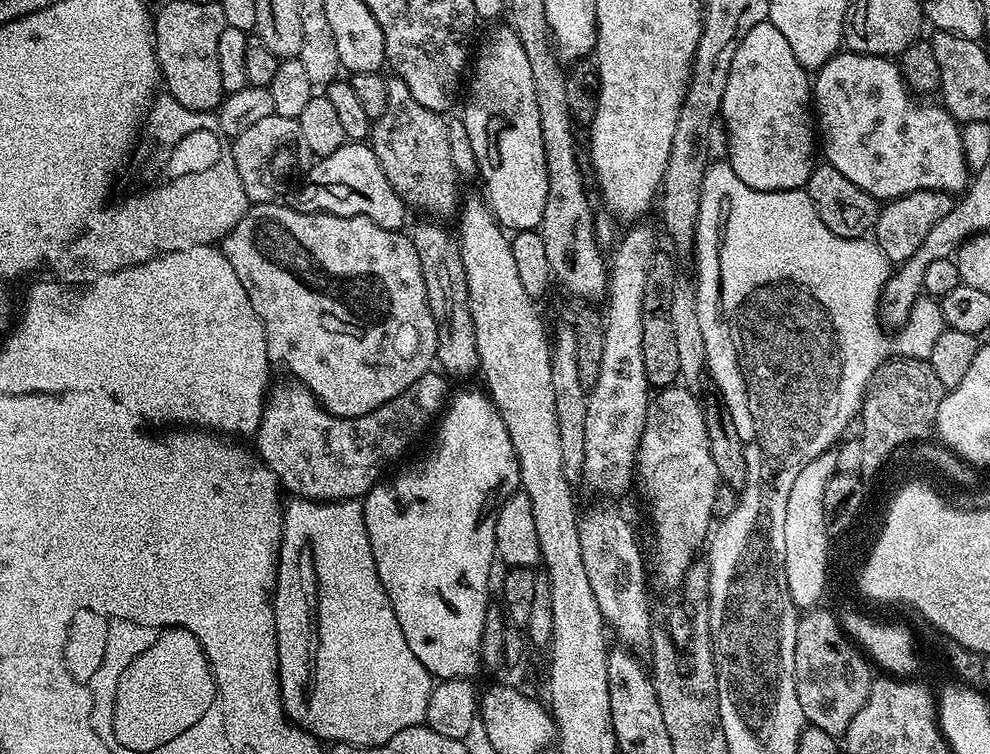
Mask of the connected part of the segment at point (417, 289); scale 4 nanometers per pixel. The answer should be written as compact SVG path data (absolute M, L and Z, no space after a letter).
M273 202L270 204L252 204L248 213L224 235L222 247L226 258L230 258L230 266L234 266L234 274L238 274L238 282L246 289L250 297L250 306L254 306L254 314L264 327L266 334L266 350L269 361L280 368L285 368L291 379L299 380L306 385L320 401L326 411L335 416L361 416L370 414L378 406L390 402L390 398L398 398L402 390L406 390L422 374L426 374L437 363L436 343L438 330L434 322L434 314L430 314L430 302L426 298L426 282L422 282L422 262L418 262L418 250L414 250L411 235L395 228L383 228L369 216L335 216L329 212L301 212L295 206Z

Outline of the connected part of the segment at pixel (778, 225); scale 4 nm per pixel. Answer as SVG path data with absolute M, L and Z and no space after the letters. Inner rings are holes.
M726 162L709 163L706 174L702 178L700 205L696 218L695 256L694 287L698 323L702 326L702 342L706 346L706 368L710 376L716 379L721 392L719 395L728 413L732 415L732 421L738 430L738 438L742 438L744 443L744 457L748 467L747 472L744 473L745 485L756 496L765 494L769 498L786 498L786 494L790 494L790 486L794 486L794 478L798 470L802 470L806 462L818 458L818 454L833 449L845 435L843 432L847 430L848 423L851 420L853 423L859 417L860 407L864 404L864 392L868 389L874 370L878 370L880 363L893 355L892 344L888 341L889 333L882 327L878 315L880 295L894 271L893 265L886 258L886 254L882 254L875 239L851 240L834 234L834 230L830 230L830 226L826 226L822 218L818 218L814 210L814 202L804 188L795 188L789 192L754 190L746 186L746 182L742 182L742 178L738 178L738 174L734 174L734 170ZM708 260L716 260L716 268L720 271L720 316L714 317L713 320L708 319L708 303L712 300L712 288L708 285Z

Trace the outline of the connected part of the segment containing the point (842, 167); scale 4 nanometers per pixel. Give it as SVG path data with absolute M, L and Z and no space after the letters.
M841 50L836 55L831 56L821 68L815 69L814 83L810 88L810 96L814 101L814 116L820 119L820 128L818 124L818 140L822 145L822 156L827 164L834 166L834 170L839 172L846 178L850 178L850 182L854 182L854 186L858 186L862 190L866 190L866 194L870 194L878 202L887 202L896 200L899 196L905 196L911 192L917 192L925 188L926 190L938 190L939 192L947 192L949 194L960 194L967 189L970 183L970 173L968 163L964 157L964 146L960 137L961 125L951 116L948 109L936 104L919 104L917 97L913 95L908 87L908 83L904 81L903 74L900 73L899 63L895 59L886 56L867 56L861 52L849 52Z

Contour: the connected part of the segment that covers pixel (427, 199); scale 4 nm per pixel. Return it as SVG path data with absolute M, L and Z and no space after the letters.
M395 78L388 80L386 110L372 122L371 144L371 155L378 158L382 174L390 178L390 186L394 186L409 209L417 208L436 218L457 215L462 191L454 161L450 158L448 120L441 113L426 110L426 106L419 104L414 94L410 94L406 82Z

